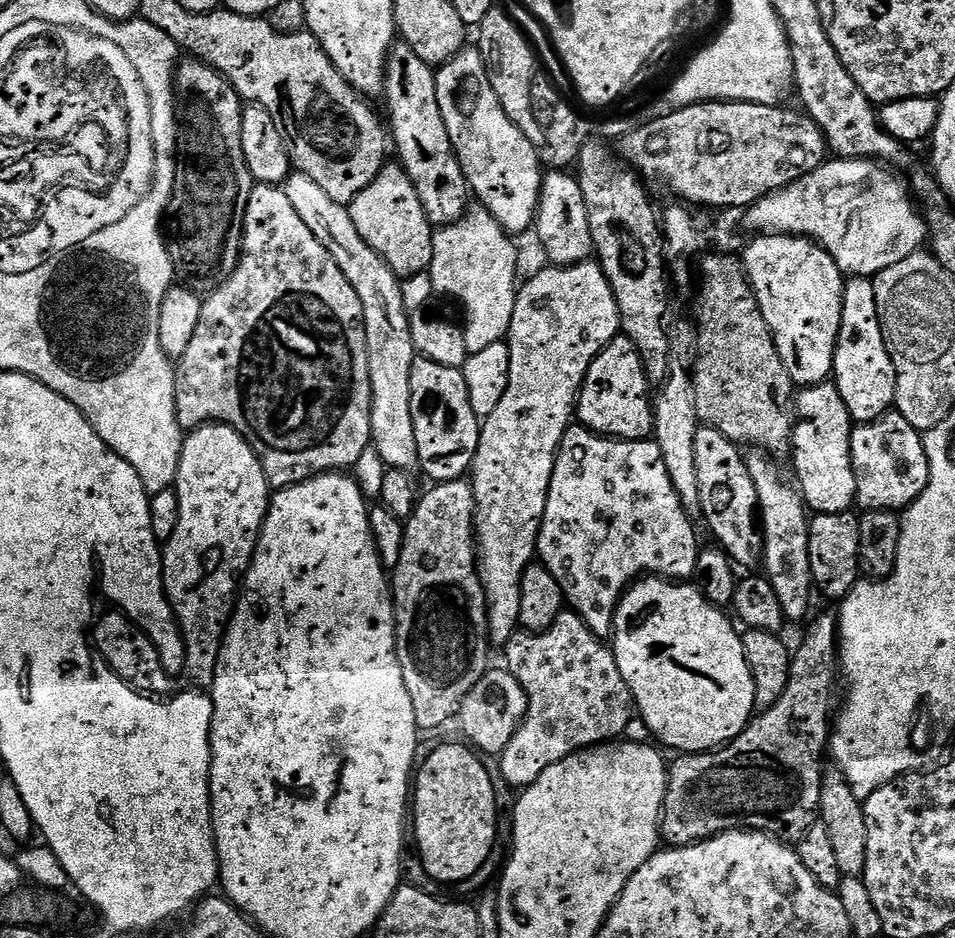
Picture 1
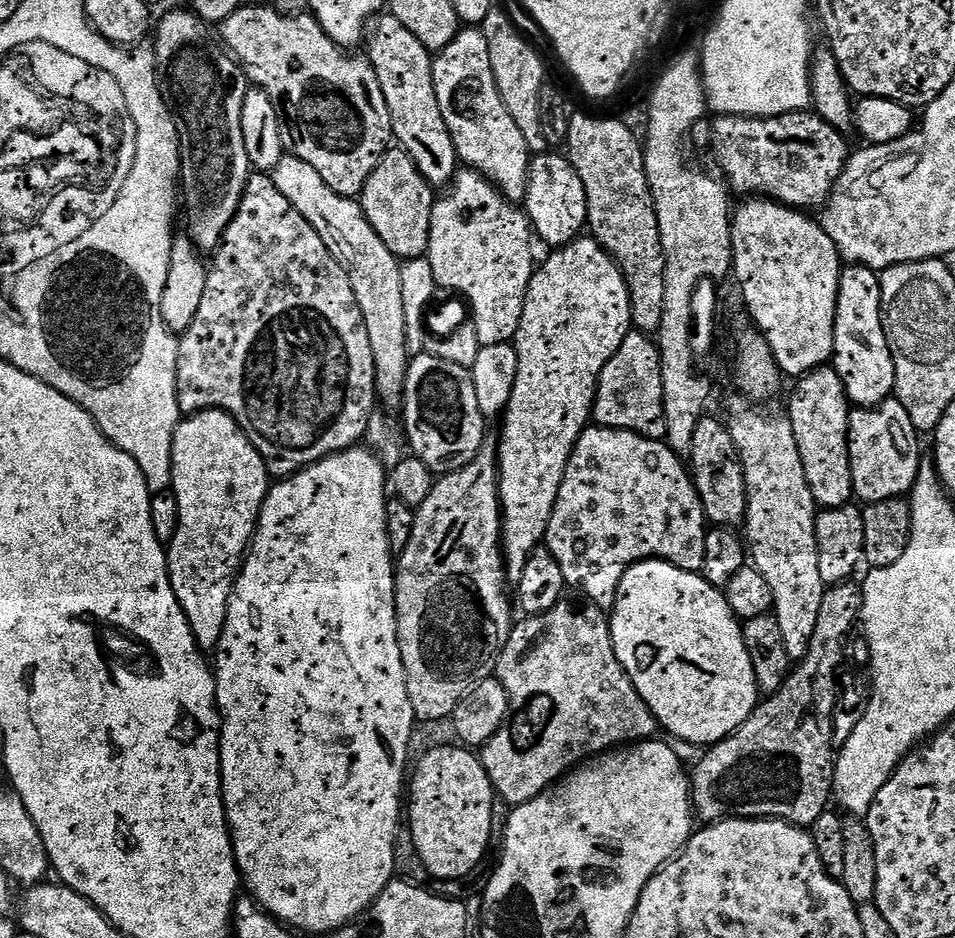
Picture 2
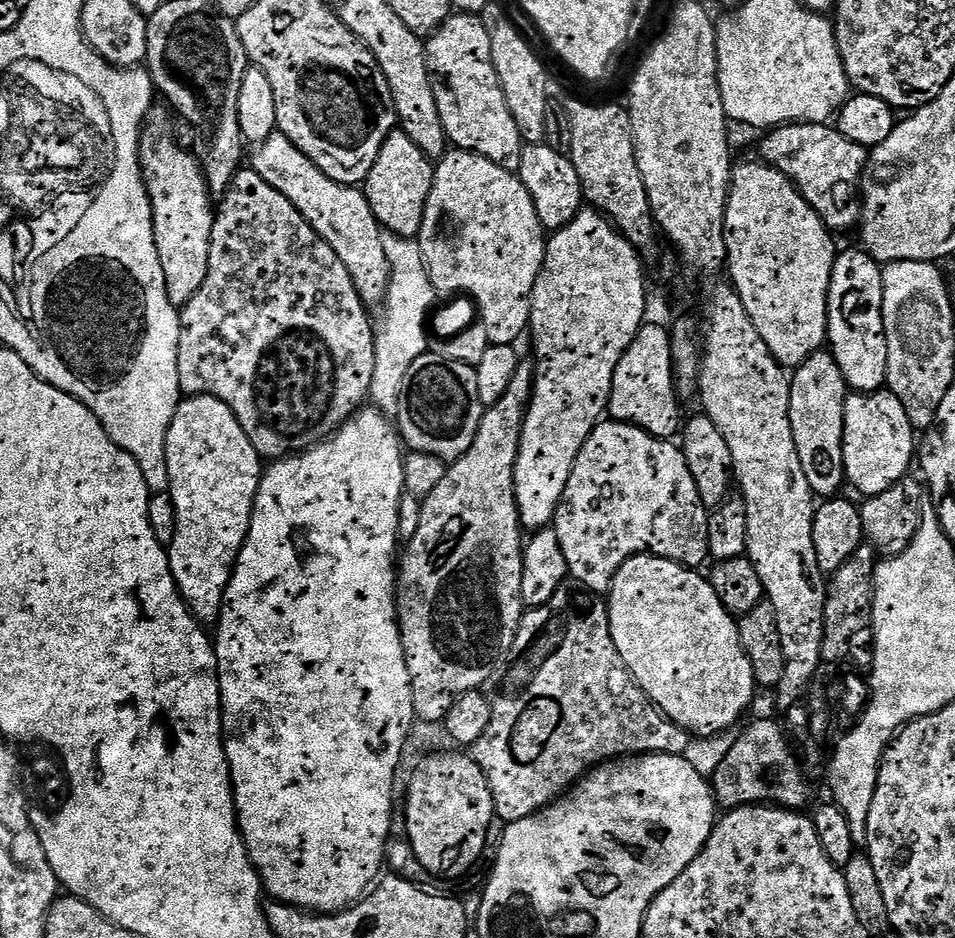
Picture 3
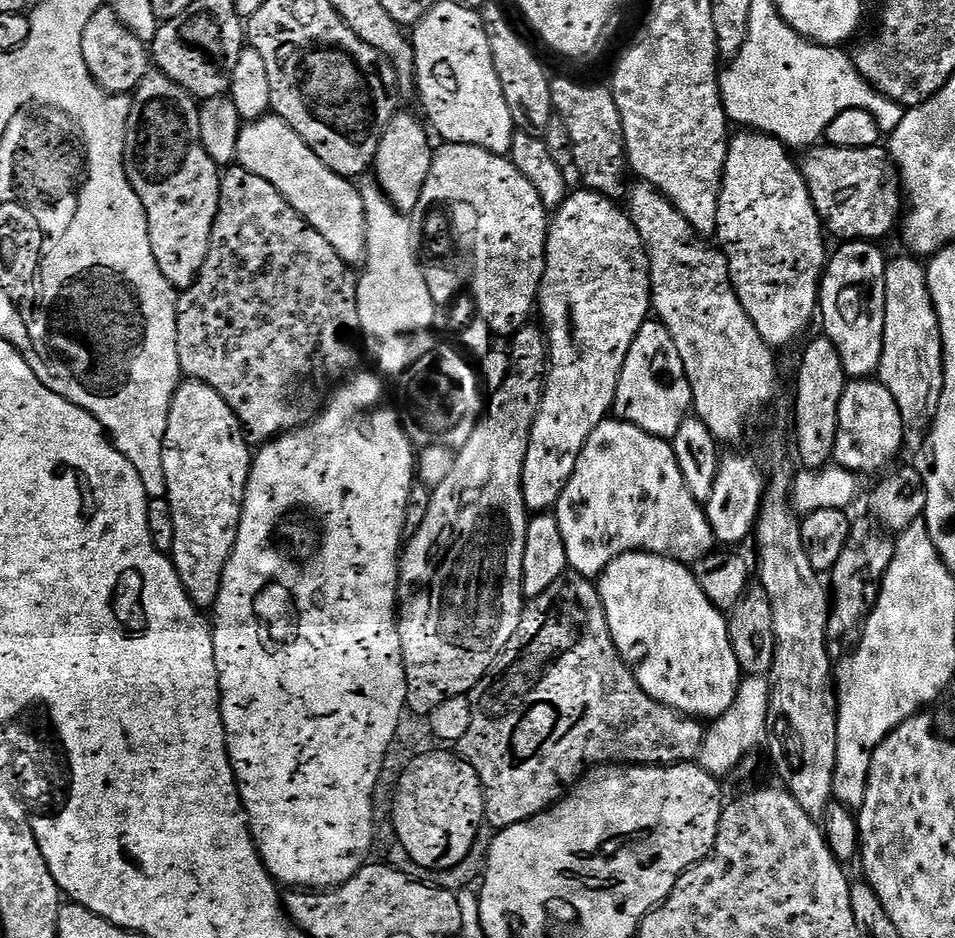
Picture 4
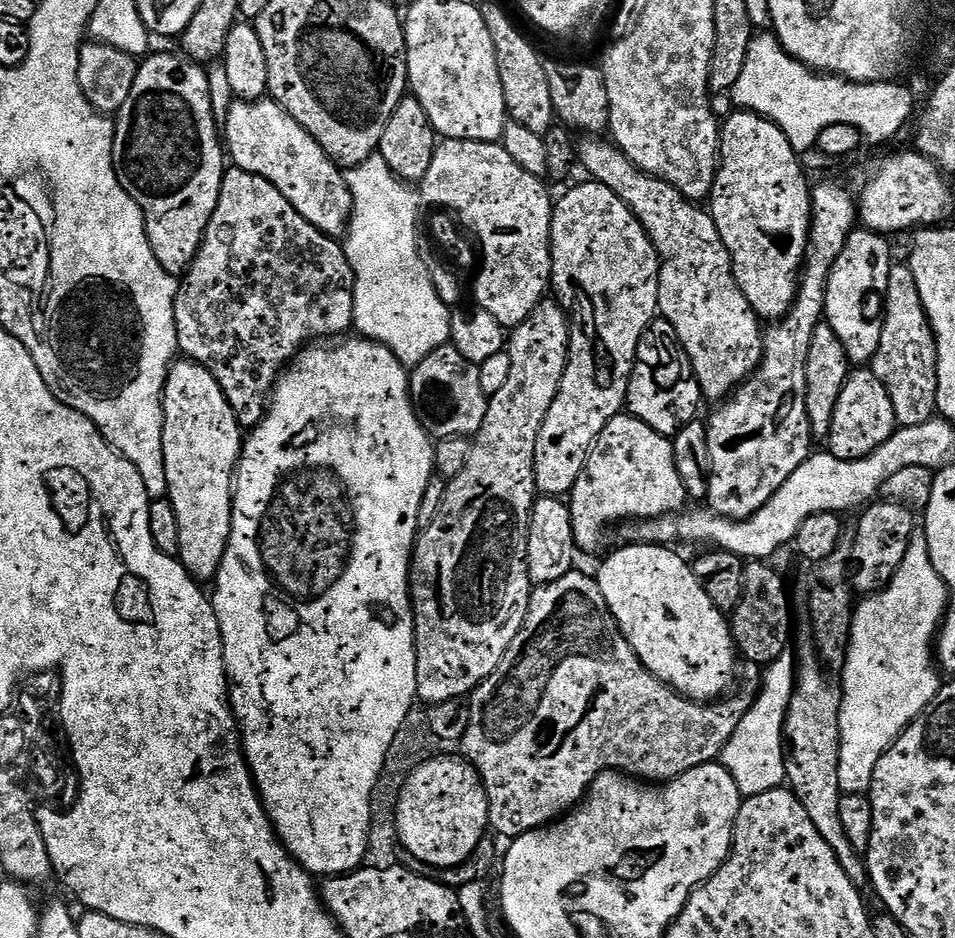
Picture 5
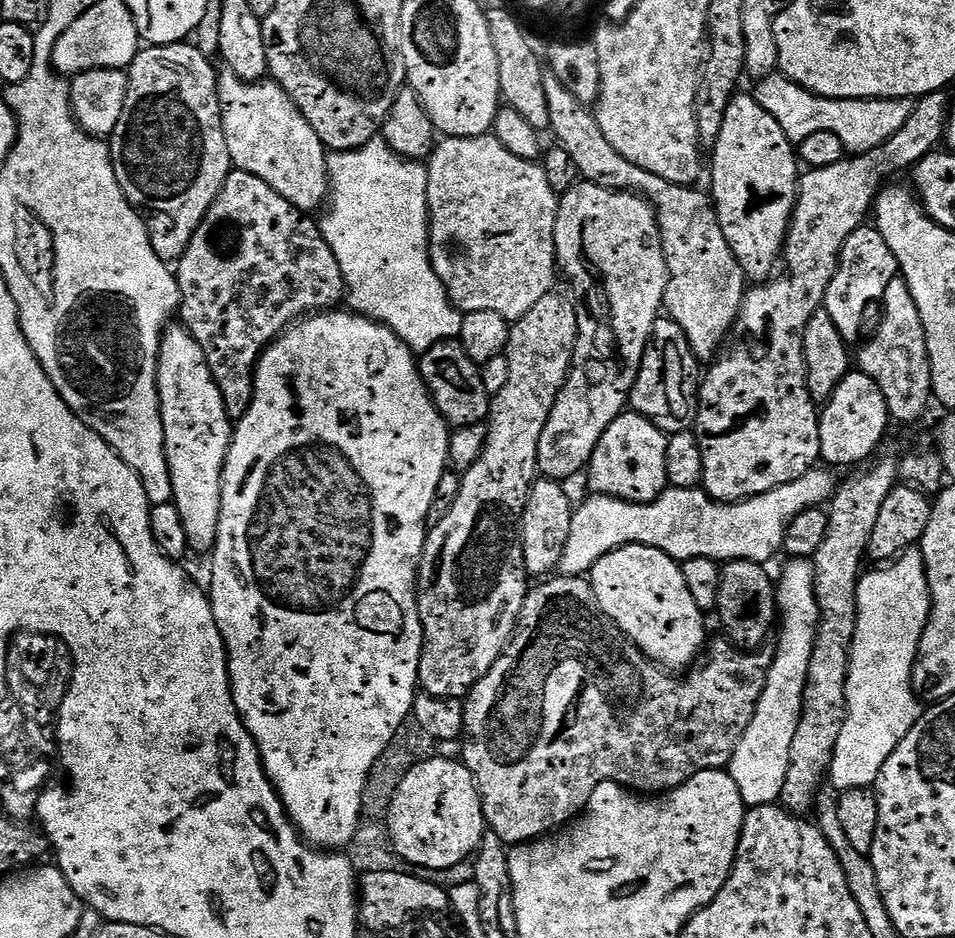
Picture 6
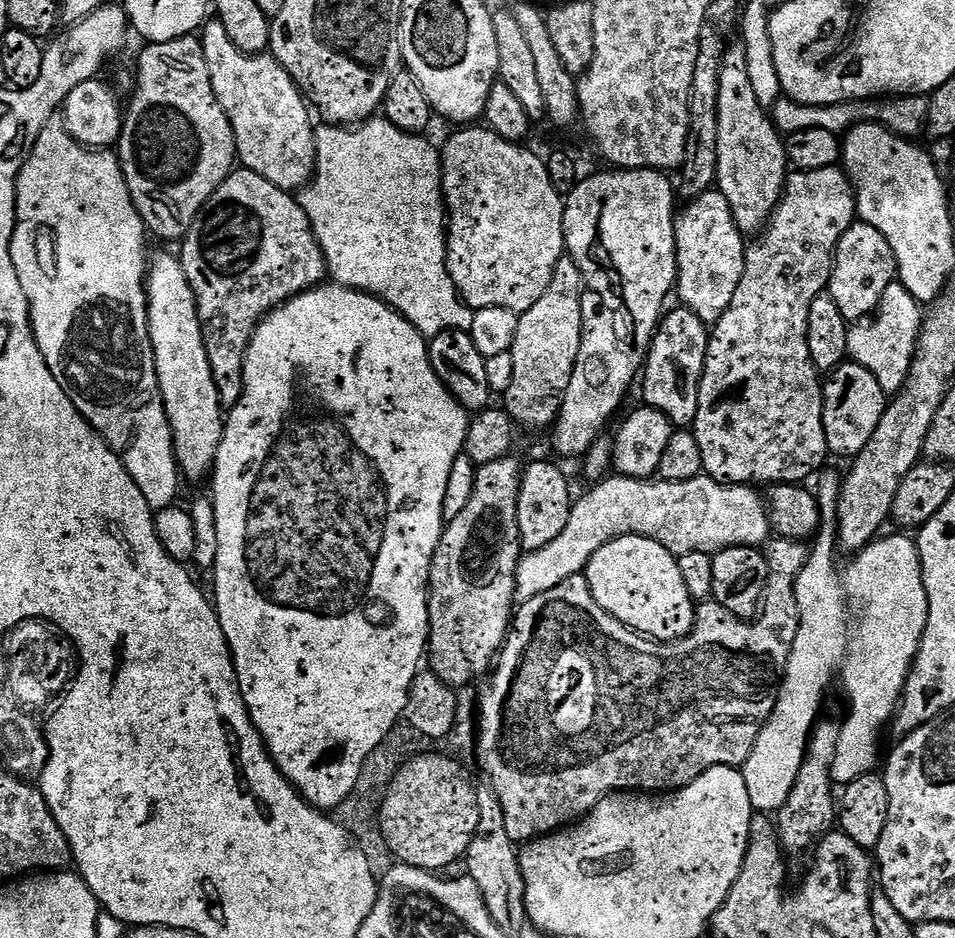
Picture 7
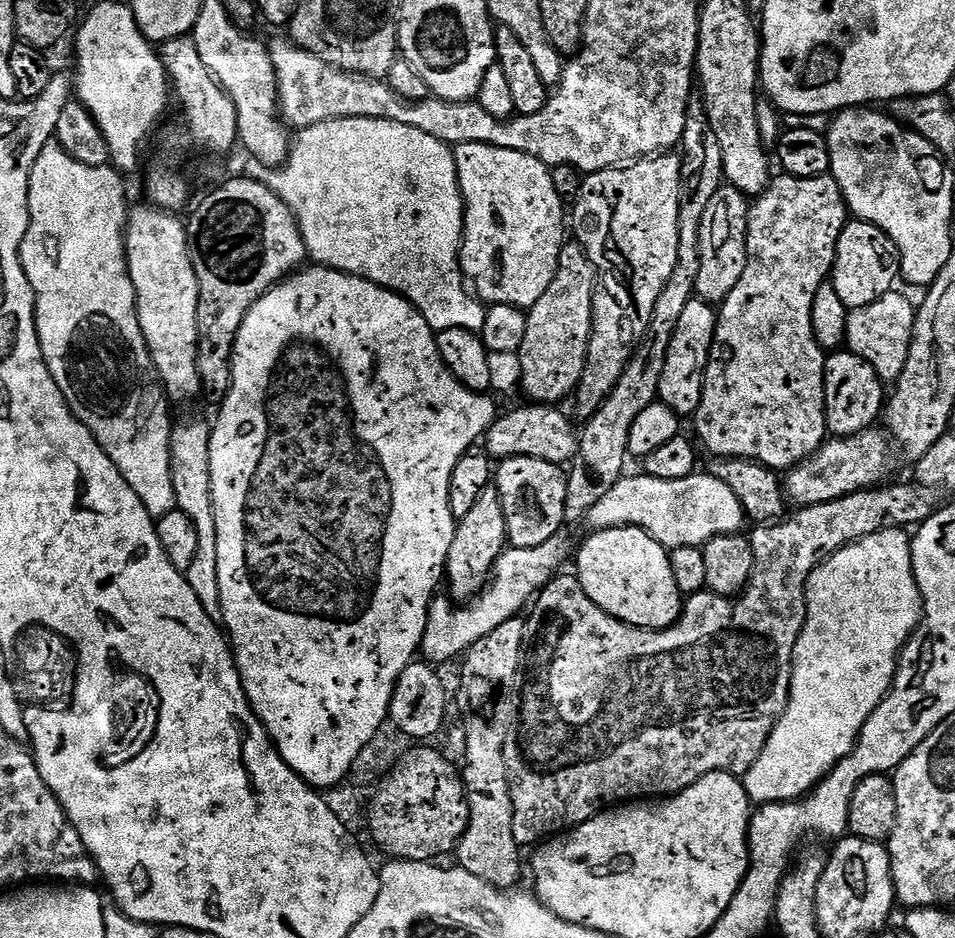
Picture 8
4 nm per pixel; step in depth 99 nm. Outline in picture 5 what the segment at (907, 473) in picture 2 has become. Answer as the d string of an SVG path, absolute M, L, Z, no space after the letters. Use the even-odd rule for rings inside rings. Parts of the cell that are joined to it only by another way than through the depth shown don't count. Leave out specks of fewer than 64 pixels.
M852 370L848 373L846 386L838 394L838 406L834 406L834 422L826 437L827 451L843 460L857 460L882 446L898 425L894 406L886 386L871 370Z

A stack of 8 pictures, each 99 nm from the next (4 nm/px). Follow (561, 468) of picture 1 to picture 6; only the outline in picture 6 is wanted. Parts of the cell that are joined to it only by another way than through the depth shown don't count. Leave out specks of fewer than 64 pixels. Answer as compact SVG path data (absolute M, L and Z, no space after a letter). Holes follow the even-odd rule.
M631 410L620 413L602 434L588 463L588 492L597 496L613 496L616 500L632 500L648 504L657 500L669 487L666 474L666 446L668 436L656 423Z

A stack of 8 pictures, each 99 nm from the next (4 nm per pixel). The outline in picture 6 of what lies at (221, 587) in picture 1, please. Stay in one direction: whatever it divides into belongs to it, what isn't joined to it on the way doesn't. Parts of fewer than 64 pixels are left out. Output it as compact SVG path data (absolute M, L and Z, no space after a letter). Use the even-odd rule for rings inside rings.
M169 326L161 335L156 389L160 395L164 445L172 483L171 503L176 504L178 514L182 514L189 549L193 553L208 554L218 538L224 463L232 445L234 421L222 402L222 390L218 390L202 346L198 346L183 326Z

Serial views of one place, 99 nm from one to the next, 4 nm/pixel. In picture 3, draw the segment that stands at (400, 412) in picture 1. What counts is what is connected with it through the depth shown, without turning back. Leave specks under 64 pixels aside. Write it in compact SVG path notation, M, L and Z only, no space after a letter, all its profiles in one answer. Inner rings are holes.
M278 130L253 152L256 153L252 156L251 171L258 173L263 180L270 182L270 186L274 186L274 190L278 190L278 194L287 198L306 218L306 222L310 222L313 230L331 246L334 254L342 258L365 305L383 305L392 271L390 262L386 262L385 233L374 218L363 191L359 187L326 178L326 174L322 174L322 170L318 170L318 166L314 166L314 162L310 162L298 146L294 146L294 142Z

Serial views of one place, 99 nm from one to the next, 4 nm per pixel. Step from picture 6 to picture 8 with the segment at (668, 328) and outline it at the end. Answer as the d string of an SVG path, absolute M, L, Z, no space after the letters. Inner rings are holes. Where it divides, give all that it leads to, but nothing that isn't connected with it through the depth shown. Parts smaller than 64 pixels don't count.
M699 298L686 302L678 318L678 327L674 329L674 338L670 338L670 350L666 354L666 366L662 366L662 378L658 382L659 403L670 406L681 418L695 417L702 402L704 375L708 369L710 350L716 333L718 312L713 305Z

